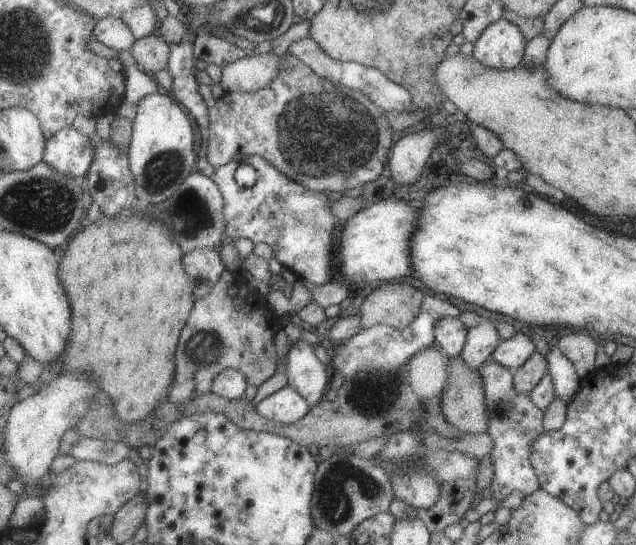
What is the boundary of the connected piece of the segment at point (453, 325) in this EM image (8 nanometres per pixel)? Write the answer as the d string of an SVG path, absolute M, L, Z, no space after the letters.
M445 317L436 326L438 346L452 358L461 356L468 345L470 328L458 317Z

